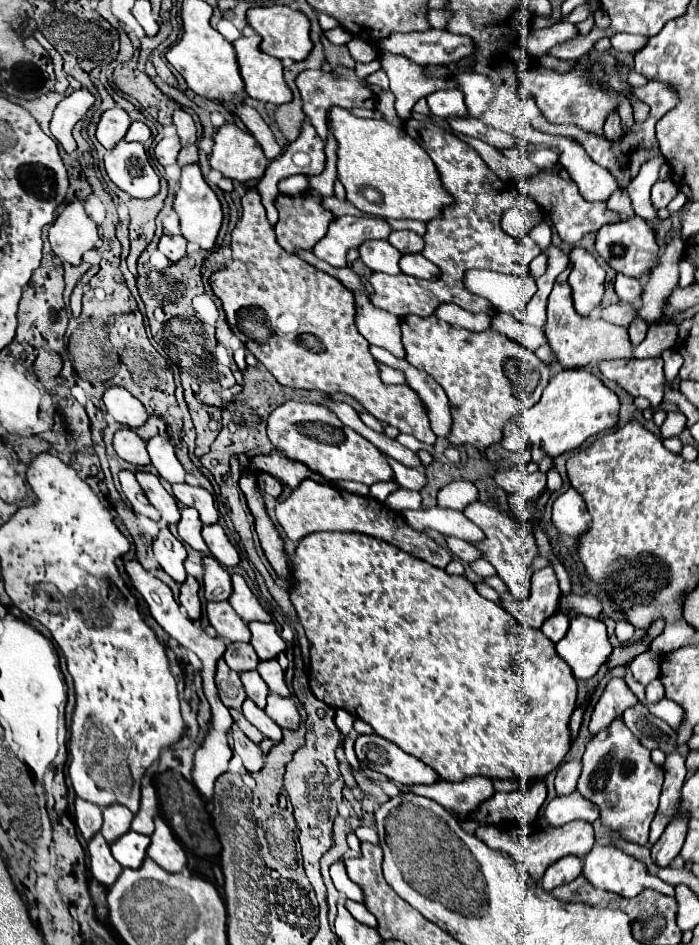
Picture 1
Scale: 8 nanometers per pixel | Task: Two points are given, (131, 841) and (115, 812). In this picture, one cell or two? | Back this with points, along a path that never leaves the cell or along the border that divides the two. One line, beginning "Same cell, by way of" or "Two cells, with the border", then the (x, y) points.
Two cells, with the border (110, 845), (113, 842), (115, 842), (117, 838), (123, 836), (123, 834), (125, 834), (125, 832), (128, 832), (130, 829)

